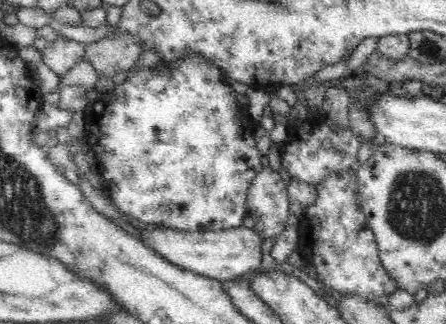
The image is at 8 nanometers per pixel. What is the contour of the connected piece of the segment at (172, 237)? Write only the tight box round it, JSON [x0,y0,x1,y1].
[140,224,263,282]

